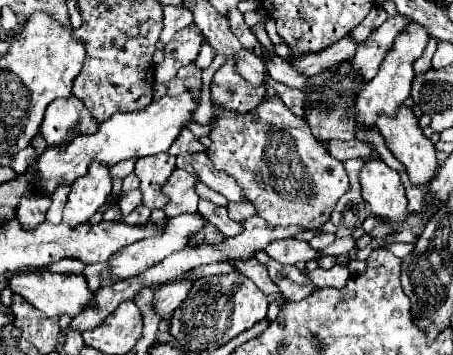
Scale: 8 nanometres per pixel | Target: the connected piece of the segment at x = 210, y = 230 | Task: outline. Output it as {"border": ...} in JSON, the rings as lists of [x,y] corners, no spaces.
{"border":[[[207,223],[207,229],[201,229],[193,239],[191,239],[191,245],[201,245],[201,243],[209,243],[209,245],[219,245],[225,241],[223,233],[219,233],[211,223]]]}

